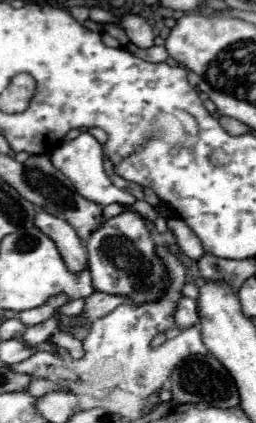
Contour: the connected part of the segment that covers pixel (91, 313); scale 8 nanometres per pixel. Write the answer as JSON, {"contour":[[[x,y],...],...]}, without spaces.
{"contour":[[[94,292],[92,296],[86,298],[86,308],[84,308],[82,316],[88,318],[88,320],[96,320],[96,318],[102,318],[102,316],[110,314],[116,306],[120,306],[120,304],[124,304],[124,302],[126,302],[124,296]]]}

